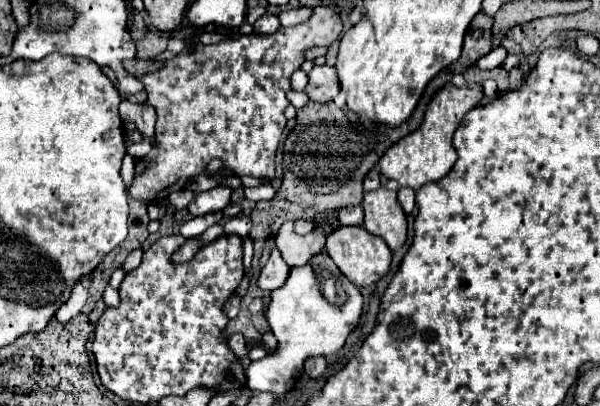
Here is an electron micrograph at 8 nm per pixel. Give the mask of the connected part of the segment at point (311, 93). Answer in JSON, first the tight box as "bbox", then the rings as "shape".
{"bbox":[304,65,340,103],"shape":[[[322,65],[322,67],[314,67],[308,73],[308,85],[304,87],[306,95],[310,97],[310,101],[314,103],[330,103],[338,93],[340,93],[340,85],[336,81],[336,69],[330,65]]]}

